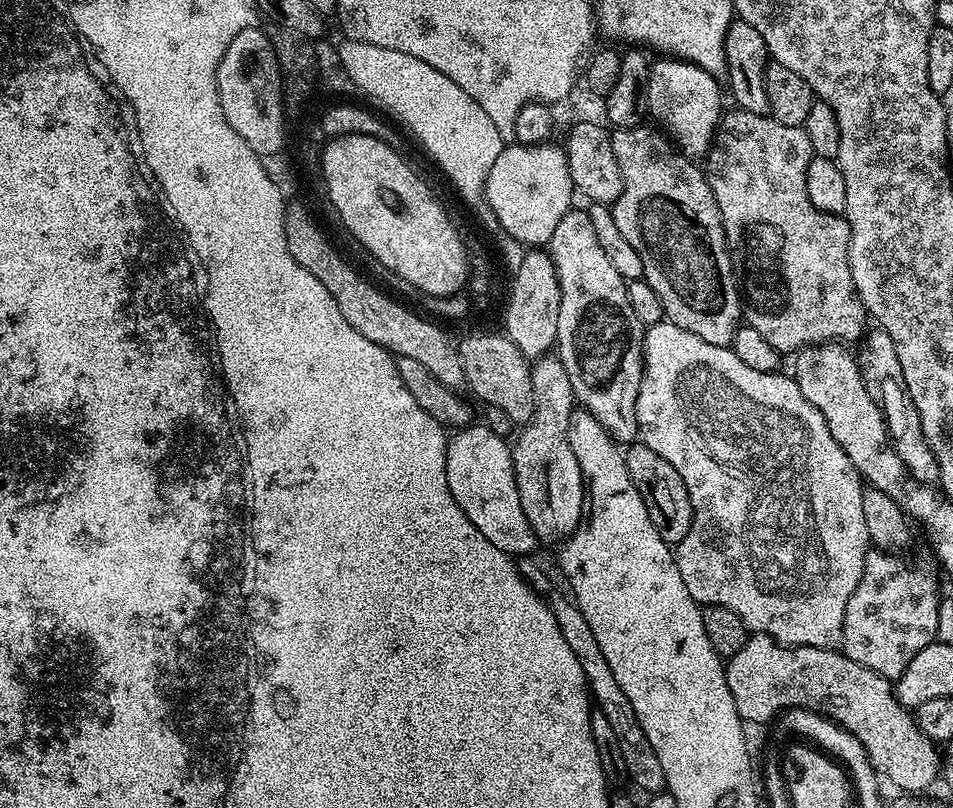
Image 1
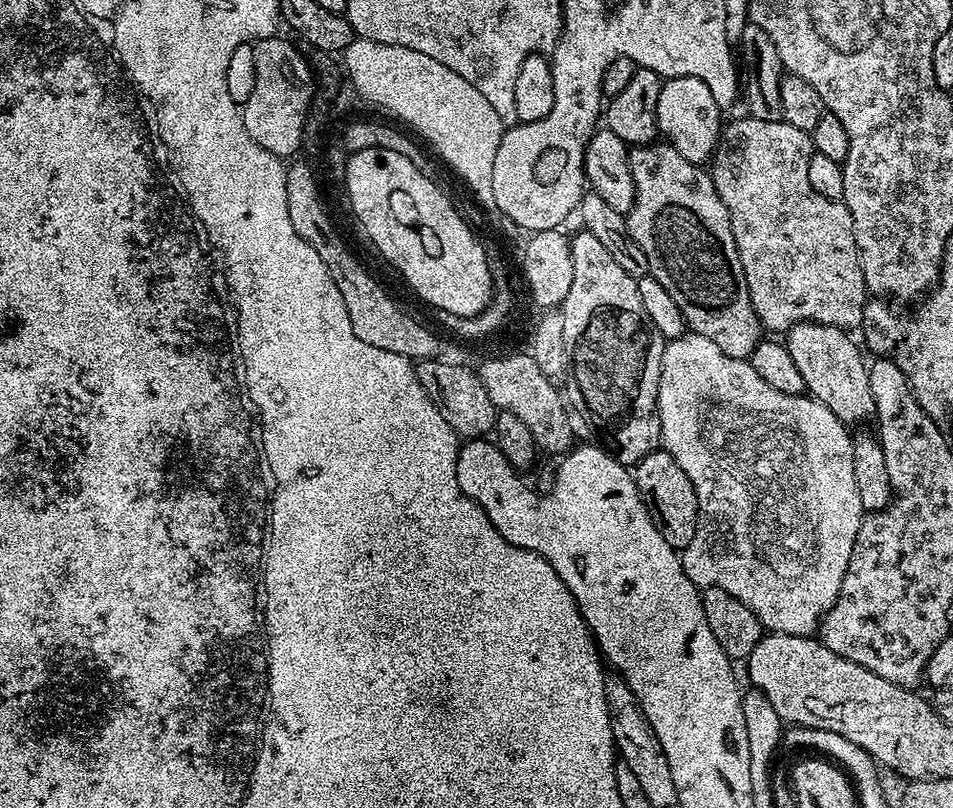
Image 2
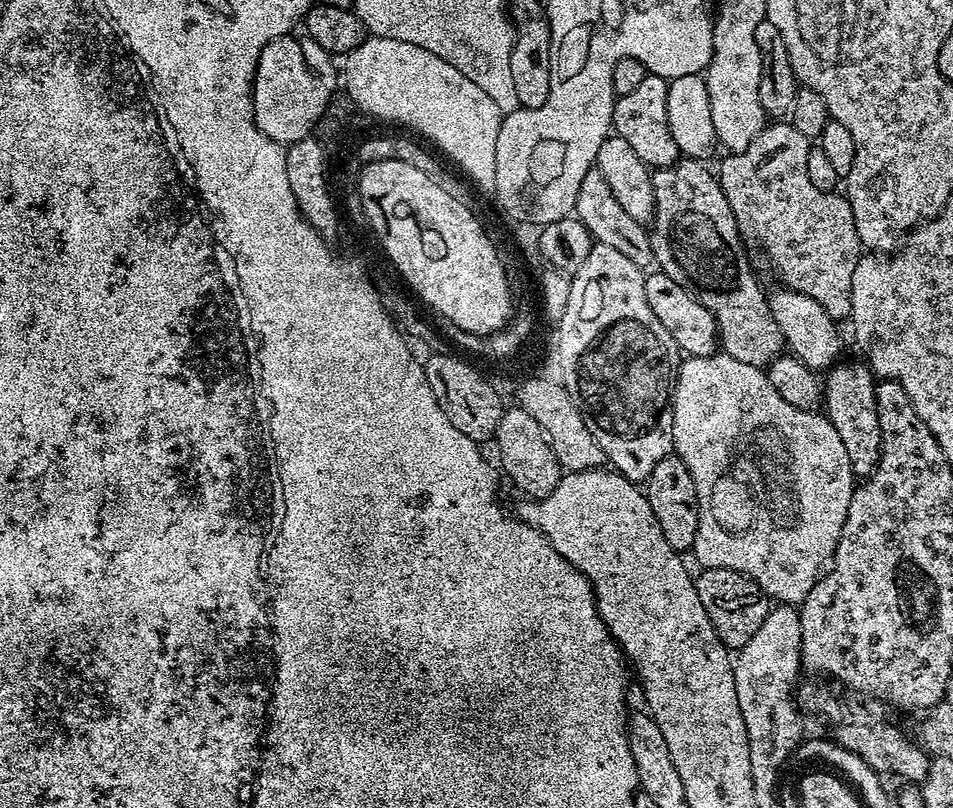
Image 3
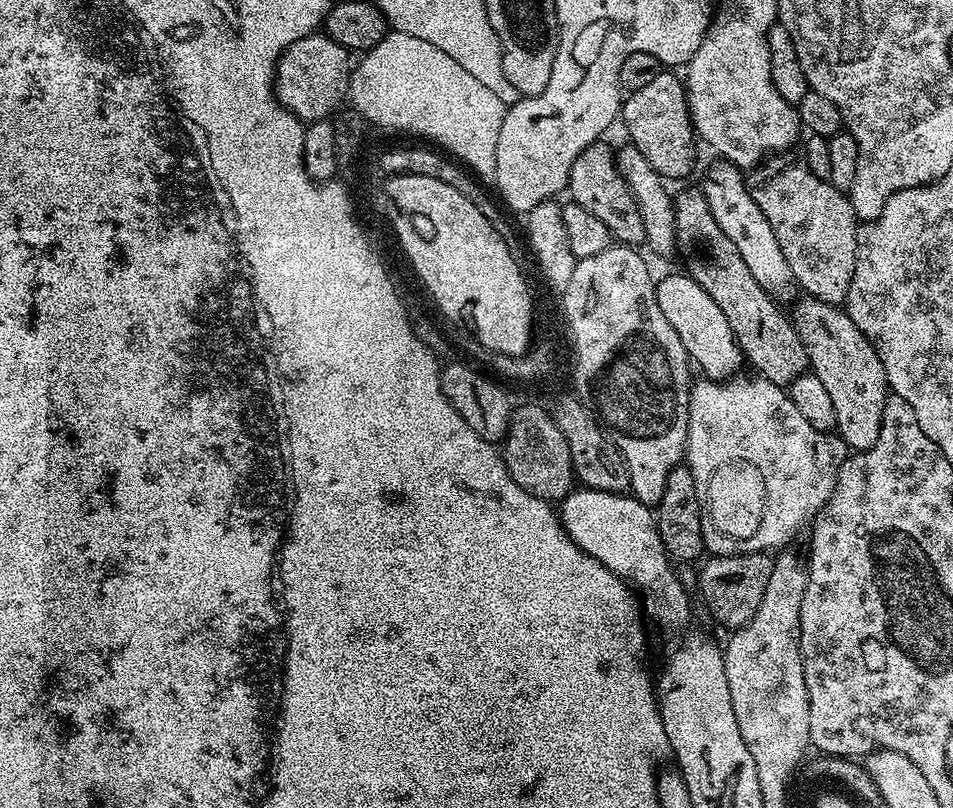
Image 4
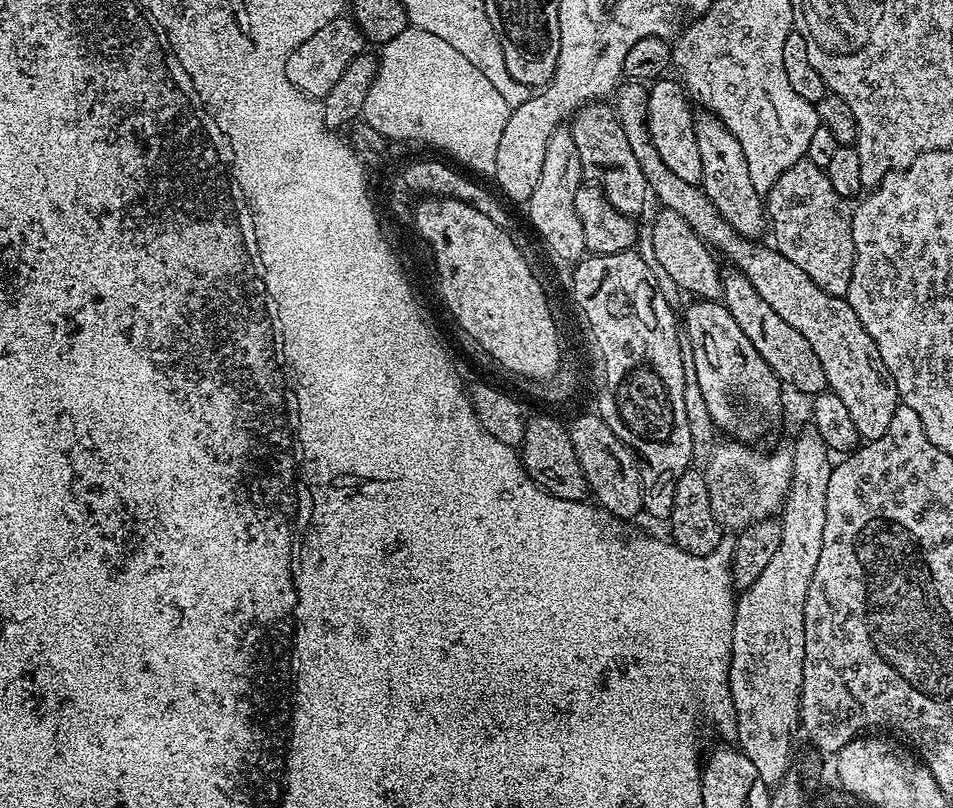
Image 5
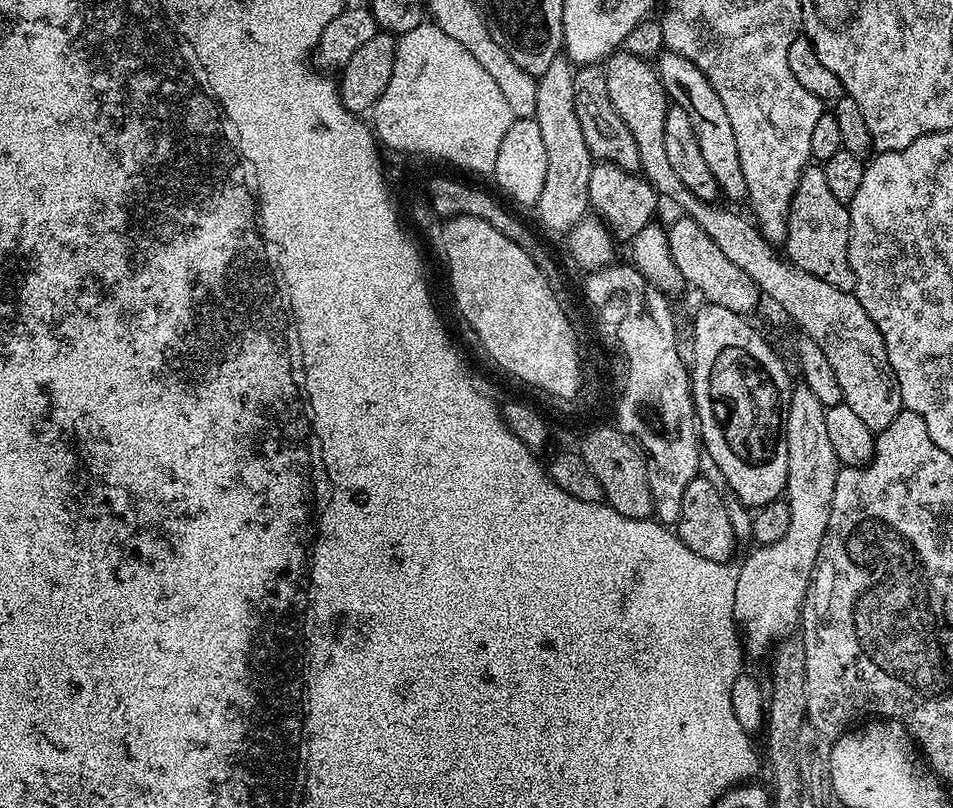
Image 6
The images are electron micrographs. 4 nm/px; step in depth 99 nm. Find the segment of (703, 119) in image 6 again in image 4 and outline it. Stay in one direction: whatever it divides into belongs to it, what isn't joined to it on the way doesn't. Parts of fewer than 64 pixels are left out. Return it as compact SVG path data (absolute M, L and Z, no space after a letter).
M716 163L720 164L709 170L702 185L714 220L718 222L718 226L722 226L726 238L734 242L738 254L742 254L742 262L746 262L750 274L754 274L754 282L758 282L758 286L762 286L762 290L766 290L766 294L770 294L781 305L791 305L797 299L798 285L790 270L790 262L786 262L786 254L782 254L782 246L778 246L778 238L774 238L774 226L770 226L766 214L762 214L758 202L750 198L745 173L734 164Z

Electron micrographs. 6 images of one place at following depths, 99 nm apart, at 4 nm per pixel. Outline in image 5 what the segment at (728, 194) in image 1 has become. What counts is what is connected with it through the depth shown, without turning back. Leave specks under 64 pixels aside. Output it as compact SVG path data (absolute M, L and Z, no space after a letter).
M806 158L794 162L766 194L766 216L776 251L790 258L826 294L847 297L854 270L852 208L830 186L827 171Z

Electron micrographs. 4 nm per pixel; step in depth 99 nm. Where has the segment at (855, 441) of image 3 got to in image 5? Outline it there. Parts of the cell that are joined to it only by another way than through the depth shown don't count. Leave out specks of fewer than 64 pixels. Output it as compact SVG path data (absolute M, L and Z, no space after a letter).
M621 83L614 93L614 111L626 138L630 142L630 150L634 150L634 158L638 158L638 166L642 166L642 174L648 183L649 193L655 199L656 196L660 199L659 207L674 210L674 214L686 218L686 222L692 227L694 234L698 234L700 239L719 253L721 257L724 255L732 263L729 265L735 266L746 278L750 278L750 284L754 286L754 290L758 290L758 294L762 294L763 300L785 322L790 322L790 326L794 326L794 330L798 330L798 334L802 334L802 338L806 338L806 342L810 342L814 354L818 354L818 362L822 362L822 370L826 370L828 388L834 394L838 394L838 398L842 398L843 404L846 405L846 411L850 413L850 419L854 422L854 430L858 430L861 441L867 442L874 438L882 438L882 434L886 434L887 428L890 427L890 418L894 418L894 410L898 403L894 378L890 374L890 370L886 370L886 366L882 362L882 354L878 354L878 346L874 346L874 338L870 338L870 334L866 334L866 326L862 326L862 322L858 322L858 314L854 314L847 299L834 294L826 294L826 290L822 290L814 282L810 282L808 275L799 266L794 266L794 262L790 262L790 258L777 252L775 247L768 245L767 248L760 240L748 240L742 234L738 234L738 230L734 230L734 226L730 226L730 222L726 222L718 214L718 210L710 202L710 198L700 184L686 182L686 178L674 174L674 170L670 170L670 166L666 166L666 162L662 162L658 150L654 150L654 142L650 142L648 93L643 83Z

